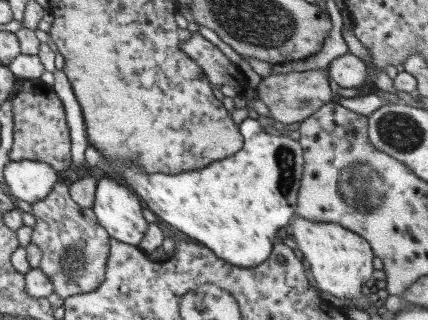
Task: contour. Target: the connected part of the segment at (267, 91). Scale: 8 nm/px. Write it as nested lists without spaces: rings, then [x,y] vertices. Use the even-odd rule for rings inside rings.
[[[324,69],[303,71],[300,73],[271,74],[264,77],[256,90],[257,98],[263,100],[270,110],[270,117],[283,124],[301,122],[331,102],[333,93],[329,85],[330,72]]]

